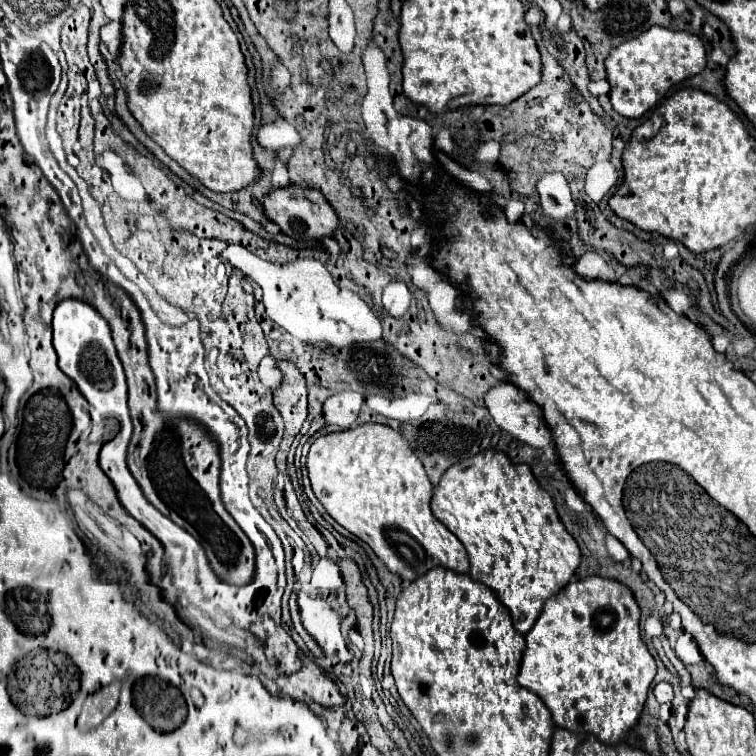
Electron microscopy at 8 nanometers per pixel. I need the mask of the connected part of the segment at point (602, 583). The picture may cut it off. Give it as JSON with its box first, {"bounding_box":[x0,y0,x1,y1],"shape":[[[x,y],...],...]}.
{"bounding_box":[517,575,657,745],"shape":[[[599,575],[569,583],[545,601],[543,611],[533,629],[525,635],[525,641],[527,647],[523,651],[517,681],[521,687],[543,699],[557,727],[575,733],[593,733],[607,745],[619,743],[639,719],[657,671],[655,659],[641,639],[639,607],[631,589],[621,581]]]}

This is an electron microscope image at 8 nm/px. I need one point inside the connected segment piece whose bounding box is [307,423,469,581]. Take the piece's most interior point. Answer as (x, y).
(368, 479)

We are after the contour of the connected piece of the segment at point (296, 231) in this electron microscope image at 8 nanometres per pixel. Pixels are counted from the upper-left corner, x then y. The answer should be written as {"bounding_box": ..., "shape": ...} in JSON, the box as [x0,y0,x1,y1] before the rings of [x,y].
{"bounding_box":[265,185,339,241],"shape":[[[289,185],[287,189],[275,189],[265,197],[265,213],[267,217],[281,227],[281,231],[295,241],[303,239],[323,239],[333,237],[339,229],[339,217],[335,209],[327,203],[323,193],[315,189],[301,189],[297,185]]]}

